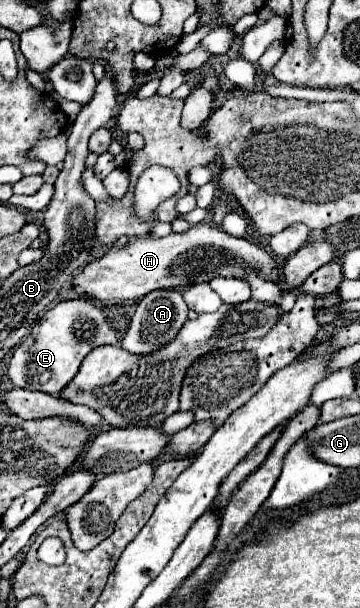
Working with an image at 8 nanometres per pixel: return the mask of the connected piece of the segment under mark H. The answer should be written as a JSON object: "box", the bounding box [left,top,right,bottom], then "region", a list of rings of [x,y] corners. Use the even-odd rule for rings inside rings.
{"box":[73,224,283,302],"region":[[[195,224],[185,234],[169,234],[165,238],[133,238],[127,246],[113,246],[105,256],[87,264],[75,278],[73,290],[79,296],[87,296],[99,302],[107,300],[141,300],[153,290],[183,288],[199,282],[209,282],[215,276],[245,278],[247,272],[257,270],[261,276],[281,282],[283,264],[273,260],[261,246],[245,238],[235,238],[213,224]]]}

